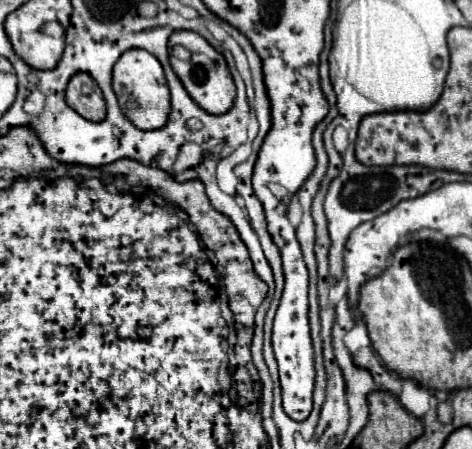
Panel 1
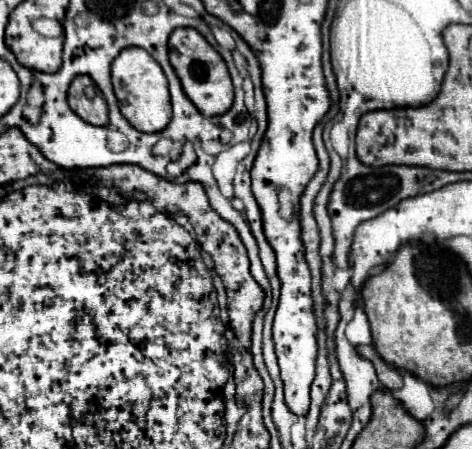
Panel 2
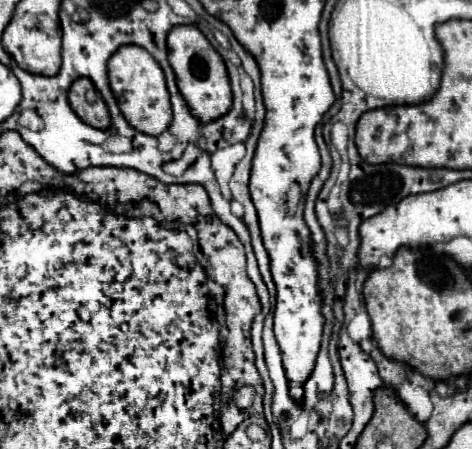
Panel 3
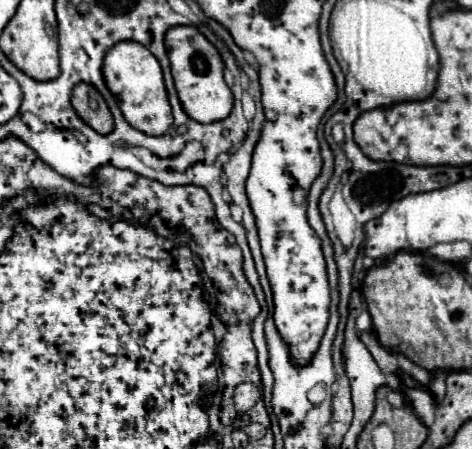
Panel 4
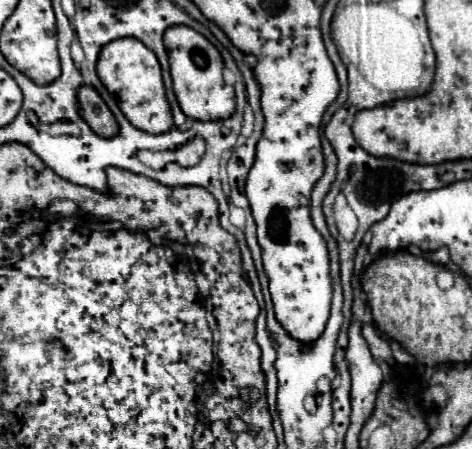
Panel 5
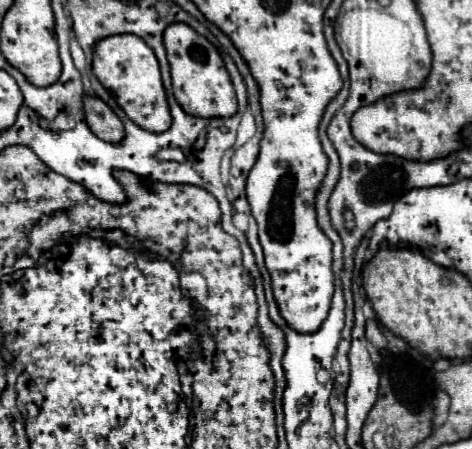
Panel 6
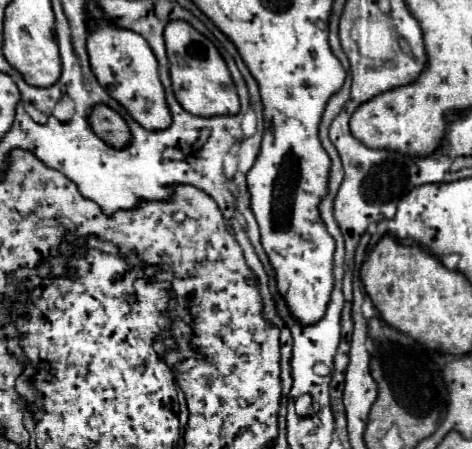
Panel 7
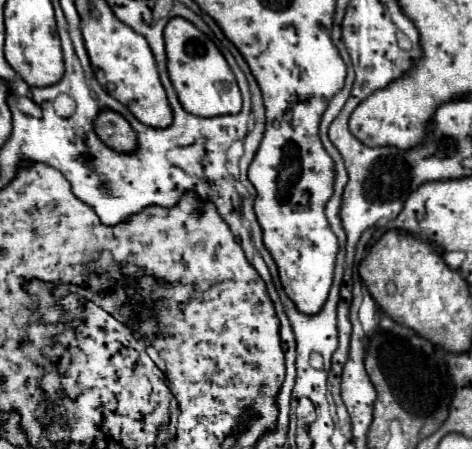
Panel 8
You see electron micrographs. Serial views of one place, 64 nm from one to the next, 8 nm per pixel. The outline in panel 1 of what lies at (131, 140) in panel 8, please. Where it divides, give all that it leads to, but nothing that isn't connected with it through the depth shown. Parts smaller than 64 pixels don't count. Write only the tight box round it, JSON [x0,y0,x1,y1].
[66,74,106,122]

